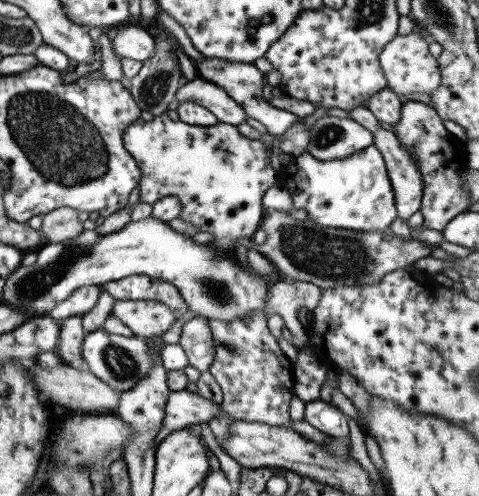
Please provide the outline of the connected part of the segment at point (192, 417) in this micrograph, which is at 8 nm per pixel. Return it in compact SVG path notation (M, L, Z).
M187 389L171 391L165 404L165 417L158 433L159 440L172 431L190 427L192 424L209 422L219 414L222 407L216 402L199 396Z

